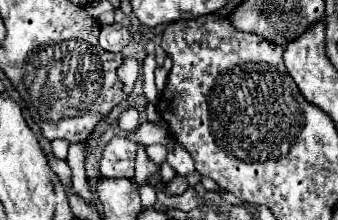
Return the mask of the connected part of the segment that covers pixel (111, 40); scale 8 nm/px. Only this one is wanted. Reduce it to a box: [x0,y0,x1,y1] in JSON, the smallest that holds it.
[100,24,130,52]

